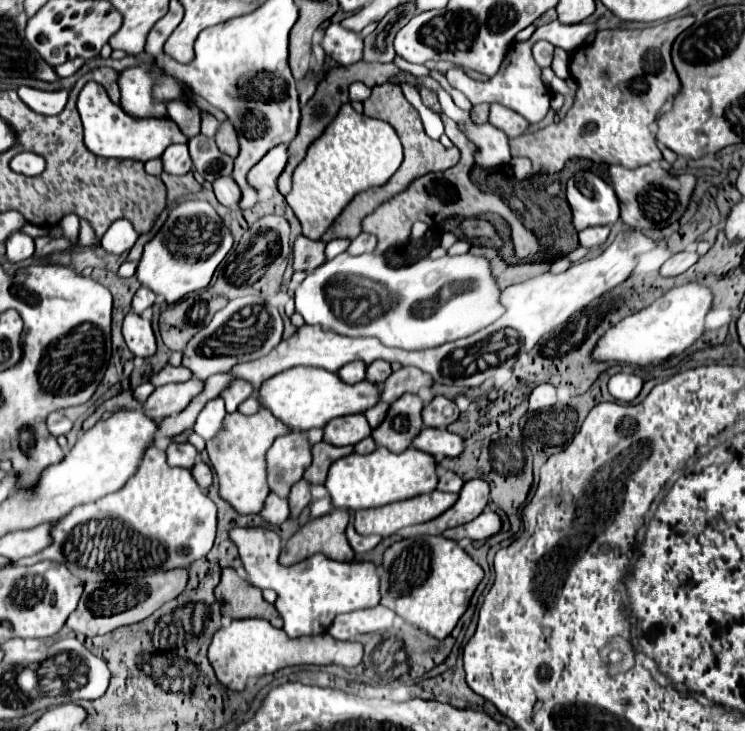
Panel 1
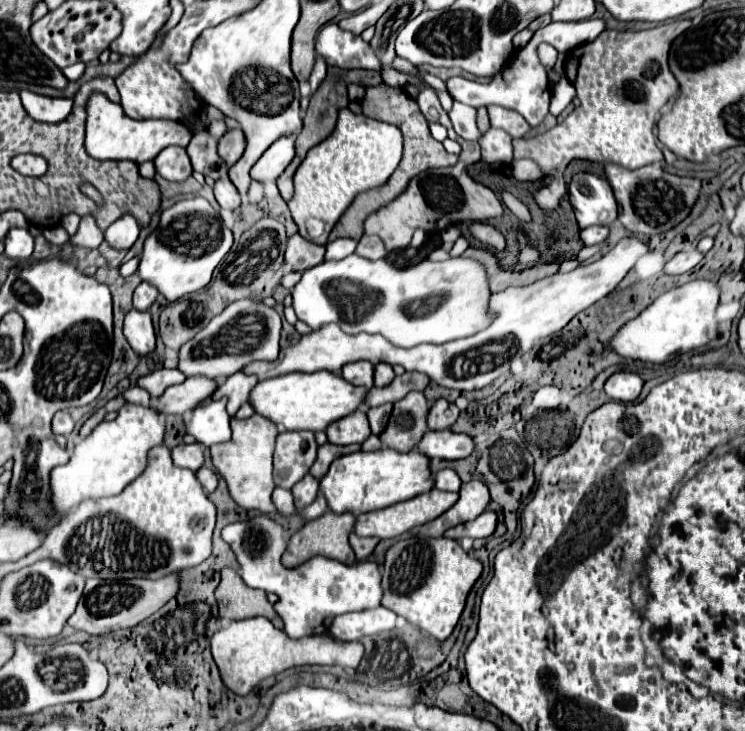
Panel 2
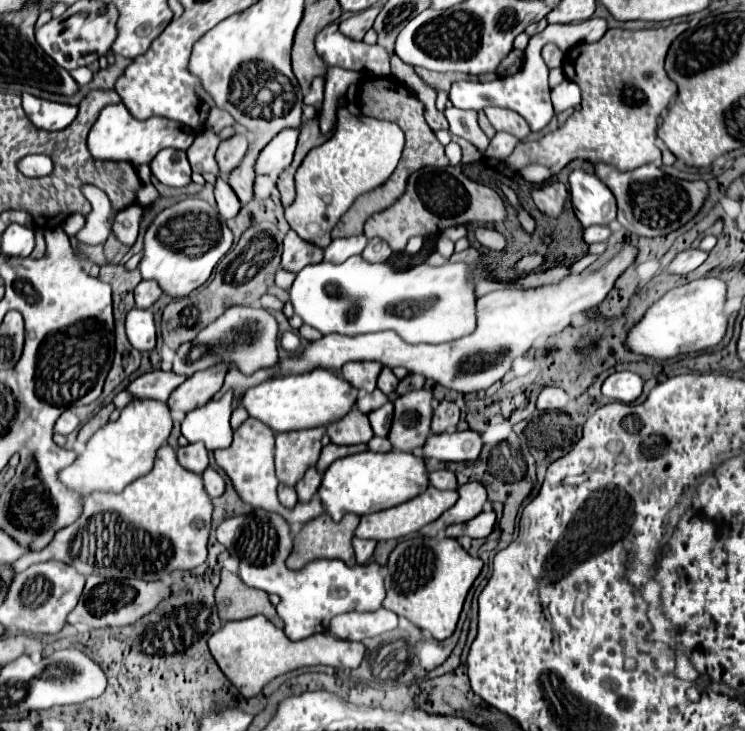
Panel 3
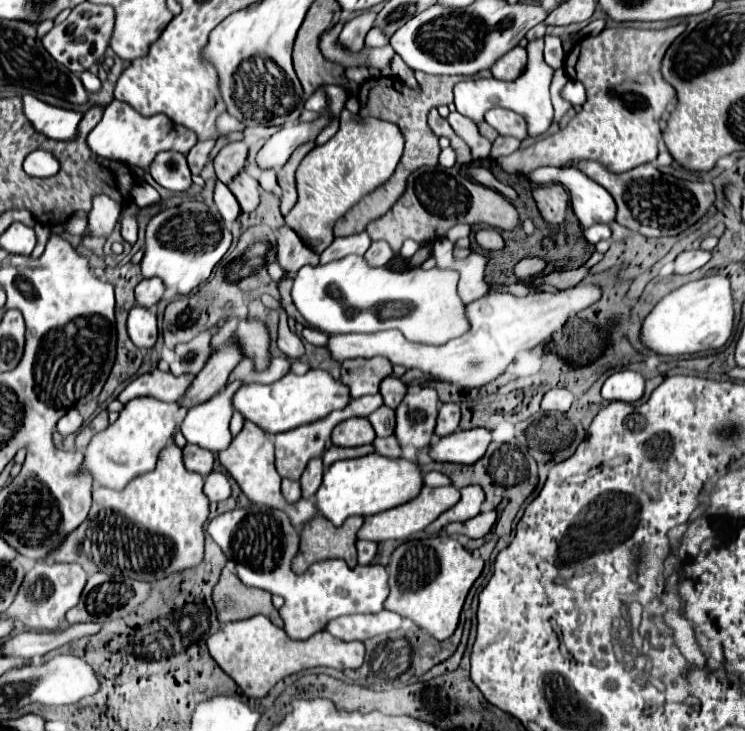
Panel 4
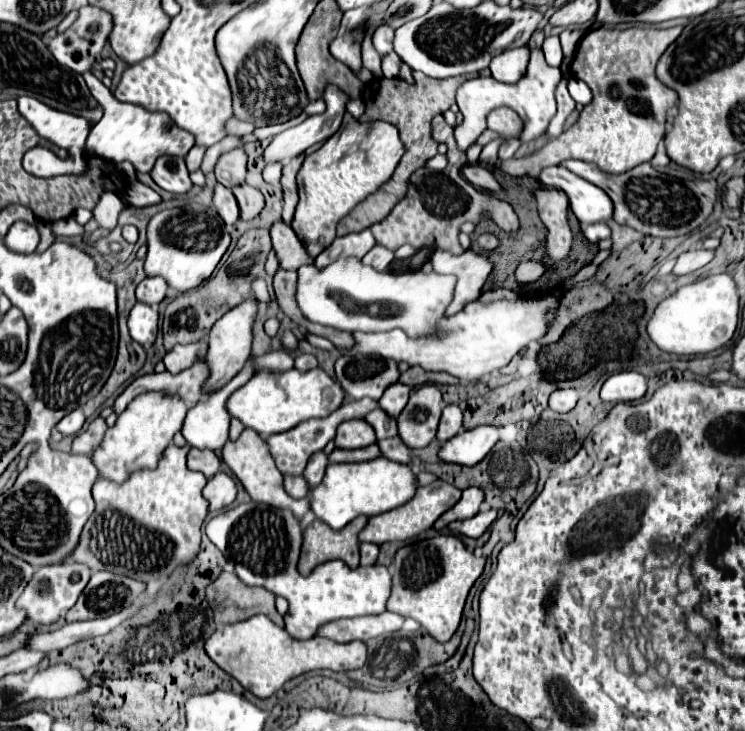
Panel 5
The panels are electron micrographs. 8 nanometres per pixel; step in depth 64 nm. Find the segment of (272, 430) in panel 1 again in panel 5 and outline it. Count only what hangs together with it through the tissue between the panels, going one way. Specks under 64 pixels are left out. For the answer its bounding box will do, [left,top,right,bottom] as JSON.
[222,428,310,518]

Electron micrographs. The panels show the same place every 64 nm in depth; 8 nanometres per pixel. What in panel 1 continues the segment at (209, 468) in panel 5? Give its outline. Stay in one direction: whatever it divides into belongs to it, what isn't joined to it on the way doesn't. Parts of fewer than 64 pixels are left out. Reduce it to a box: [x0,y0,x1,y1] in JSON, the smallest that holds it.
[166,442,198,470]

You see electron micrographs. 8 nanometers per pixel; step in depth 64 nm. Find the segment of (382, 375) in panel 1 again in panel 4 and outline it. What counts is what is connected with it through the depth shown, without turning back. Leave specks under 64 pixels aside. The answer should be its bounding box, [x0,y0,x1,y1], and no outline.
[380,376,408,410]

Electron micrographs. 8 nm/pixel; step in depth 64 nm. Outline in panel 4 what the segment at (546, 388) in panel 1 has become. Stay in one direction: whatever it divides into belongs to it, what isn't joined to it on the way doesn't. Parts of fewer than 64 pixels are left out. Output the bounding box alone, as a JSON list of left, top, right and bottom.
[542,388,574,412]

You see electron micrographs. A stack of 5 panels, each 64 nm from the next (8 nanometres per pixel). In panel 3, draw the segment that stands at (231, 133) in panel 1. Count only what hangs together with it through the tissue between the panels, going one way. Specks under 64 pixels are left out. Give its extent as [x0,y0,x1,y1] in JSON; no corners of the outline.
[216,134,248,176]

